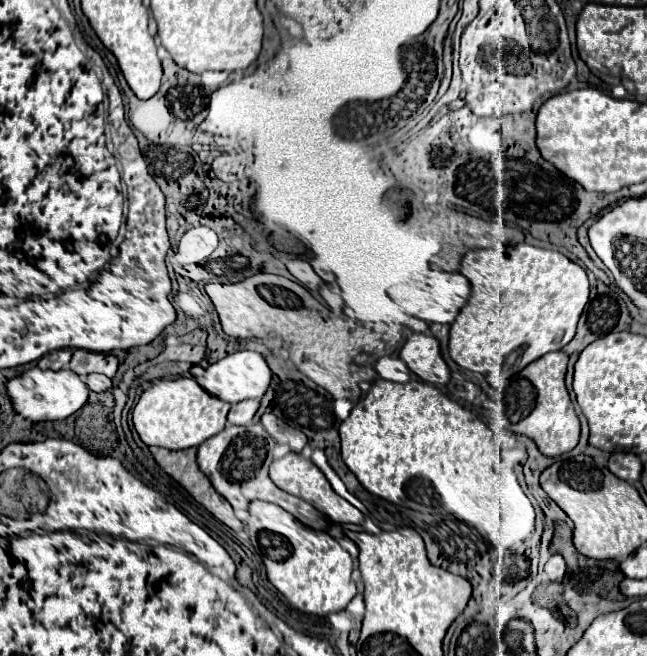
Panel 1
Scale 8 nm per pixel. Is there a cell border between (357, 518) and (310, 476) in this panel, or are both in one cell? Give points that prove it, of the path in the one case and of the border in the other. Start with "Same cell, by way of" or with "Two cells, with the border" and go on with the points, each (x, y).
Same cell, by way of (352, 517), (324, 497)

